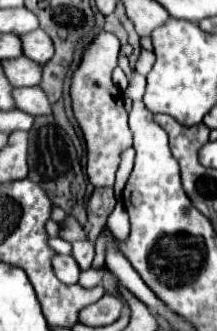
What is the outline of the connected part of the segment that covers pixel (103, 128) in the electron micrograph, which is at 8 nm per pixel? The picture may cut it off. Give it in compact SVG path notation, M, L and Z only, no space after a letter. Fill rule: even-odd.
M101 32L83 54L79 68L71 78L71 100L77 122L83 128L87 140L87 176L93 186L113 186L119 156L131 146L131 130L127 126L127 110L123 104L123 92L113 86L111 74L117 66L119 40L111 32Z

